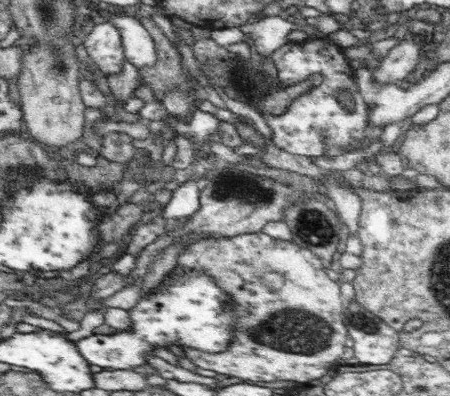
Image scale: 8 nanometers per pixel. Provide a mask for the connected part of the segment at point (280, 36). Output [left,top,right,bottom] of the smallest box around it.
[241,16,299,60]

